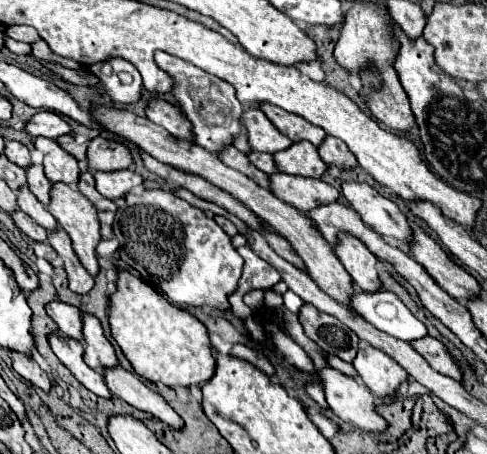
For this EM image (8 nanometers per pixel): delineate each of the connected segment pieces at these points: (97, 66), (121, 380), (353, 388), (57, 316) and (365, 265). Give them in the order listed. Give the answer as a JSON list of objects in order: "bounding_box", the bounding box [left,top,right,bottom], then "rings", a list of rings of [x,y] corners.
[{"bounding_box":[88,59,142,105],"rings":[[[106,59],[102,63],[94,63],[88,67],[94,75],[100,77],[102,87],[110,93],[114,105],[132,103],[140,99],[142,77],[138,69],[126,59]]]},{"bounding_box":[104,365,182,429],"rings":[[[118,365],[118,367],[106,367],[104,379],[106,379],[108,389],[120,399],[128,401],[132,407],[152,413],[156,419],[164,421],[166,425],[174,429],[182,427],[182,419],[176,415],[176,411],[164,401],[162,395],[158,395],[144,381],[140,381],[138,375]]]},{"bounding_box":[320,367,388,431],"rings":[[[324,367],[320,373],[328,407],[344,421],[364,431],[384,431],[388,423],[374,411],[374,395],[368,387],[354,377],[340,375],[332,367]]]},{"bounding_box":[46,301,82,341],"rings":[[[50,301],[46,303],[46,313],[54,319],[54,323],[58,325],[58,329],[76,339],[76,341],[82,341],[82,317],[80,317],[80,309],[78,307],[72,307],[64,301]]]},{"bounding_box":[334,235,378,293],"rings":[[[338,235],[338,243],[334,245],[334,253],[344,265],[344,269],[354,279],[356,287],[374,293],[378,289],[378,273],[376,273],[376,257],[370,249],[352,235]]]}]

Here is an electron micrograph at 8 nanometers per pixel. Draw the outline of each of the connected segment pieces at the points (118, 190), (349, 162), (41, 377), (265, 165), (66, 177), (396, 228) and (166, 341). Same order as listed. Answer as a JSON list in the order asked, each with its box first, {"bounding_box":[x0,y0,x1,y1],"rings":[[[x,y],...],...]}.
[{"bounding_box":[96,169,142,199],"rings":[[[122,169],[122,171],[96,171],[96,189],[108,199],[118,199],[124,197],[132,187],[142,185],[142,177],[134,173],[132,169]]]},{"bounding_box":[318,135,356,169],"rings":[[[328,135],[322,141],[322,145],[318,147],[318,153],[332,167],[338,167],[338,169],[352,169],[352,167],[356,167],[356,159],[350,153],[350,149],[340,139],[334,139],[332,135]]]},{"bounding_box":[8,351,50,391],"rings":[[[8,351],[12,357],[12,369],[22,375],[24,379],[28,379],[32,385],[38,385],[44,391],[50,391],[50,379],[46,375],[46,371],[30,357],[30,355],[22,355],[18,351]]]},{"bounding_box":[248,151,278,175],"rings":[[[252,151],[252,153],[248,155],[248,159],[250,159],[258,169],[262,169],[262,171],[268,173],[268,175],[278,173],[276,163],[274,163],[274,155],[270,155],[270,153],[258,153],[258,151]]]},{"bounding_box":[34,137,78,185],"rings":[[[36,137],[34,147],[44,153],[44,171],[46,177],[52,183],[66,183],[66,185],[76,185],[78,183],[78,161],[74,155],[64,151],[58,141],[46,139],[46,137]]]},{"bounding_box":[342,181,412,243],"rings":[[[344,181],[342,193],[368,227],[372,227],[384,237],[390,235],[396,239],[406,239],[408,243],[412,241],[406,215],[398,209],[394,201],[380,195],[374,187],[370,187],[368,183]]]},{"bounding_box":[108,269,216,387],"rings":[[[118,269],[116,291],[110,295],[110,301],[108,301],[108,321],[110,321],[112,337],[122,349],[124,357],[132,363],[138,375],[150,379],[152,383],[164,383],[168,387],[178,387],[178,385],[190,387],[190,385],[202,385],[214,375],[216,359],[212,355],[206,327],[192,313],[174,307],[160,291],[156,291],[138,275],[126,269]]]}]

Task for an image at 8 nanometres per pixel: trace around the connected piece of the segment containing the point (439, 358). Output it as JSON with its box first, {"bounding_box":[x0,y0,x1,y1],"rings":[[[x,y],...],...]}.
{"bounding_box":[410,337,462,383],"rings":[[[424,337],[424,339],[418,339],[418,341],[412,341],[410,343],[428,363],[434,371],[450,377],[450,379],[456,379],[458,383],[462,383],[462,371],[460,371],[460,365],[454,361],[454,357],[448,353],[446,345],[440,343],[438,339],[432,339],[432,337]]]}

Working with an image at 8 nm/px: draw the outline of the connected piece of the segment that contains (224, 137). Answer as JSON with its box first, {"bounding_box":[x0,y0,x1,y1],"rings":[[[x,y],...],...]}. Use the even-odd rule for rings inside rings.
{"bounding_box":[154,51,244,155],"rings":[[[156,51],[154,57],[156,57],[158,67],[174,79],[172,95],[178,101],[186,119],[192,123],[194,141],[214,155],[218,155],[220,151],[230,147],[234,143],[234,139],[240,133],[244,133],[244,127],[242,127],[244,107],[242,107],[242,103],[238,103],[234,87],[230,83],[226,83],[224,79],[218,79],[198,67],[192,67],[192,63],[186,63],[178,57],[172,57],[164,51]]]}

